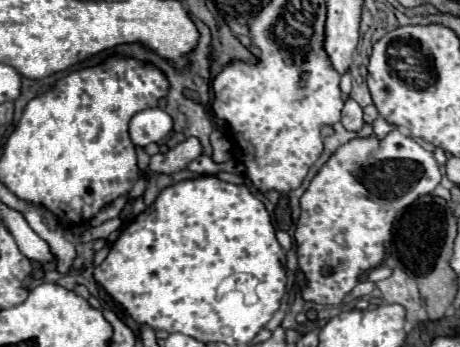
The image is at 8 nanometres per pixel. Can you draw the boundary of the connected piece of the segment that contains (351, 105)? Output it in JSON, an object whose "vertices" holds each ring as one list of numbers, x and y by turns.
{"vertices":[[348,99,344,103,344,109,342,109,342,125,348,131,360,131,362,125,364,125,364,121,362,121,362,107,354,99]]}

